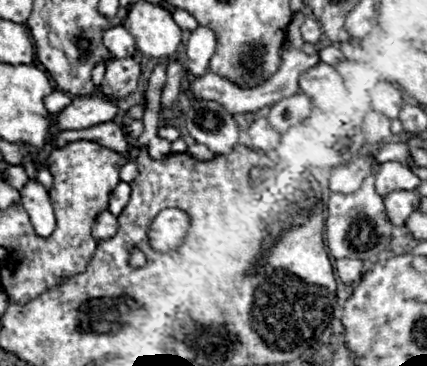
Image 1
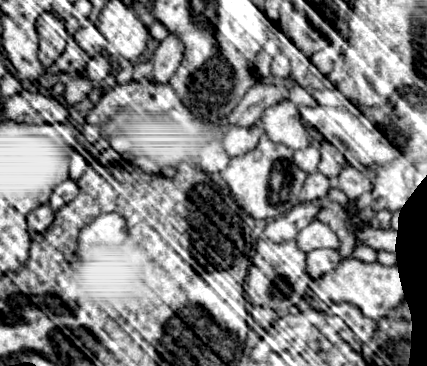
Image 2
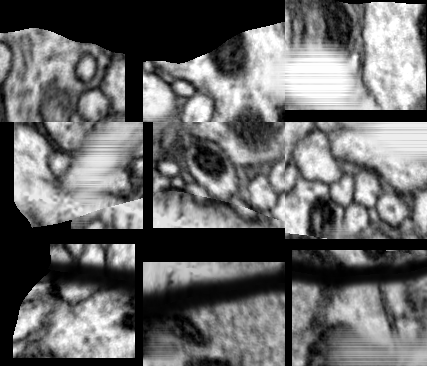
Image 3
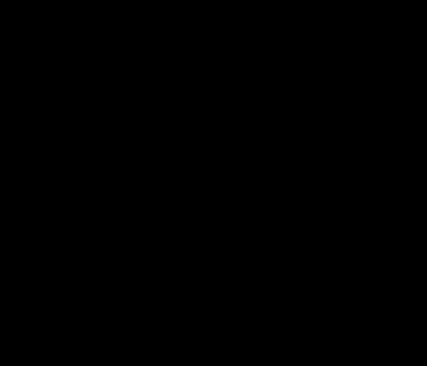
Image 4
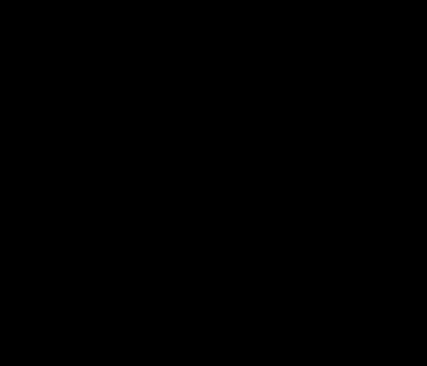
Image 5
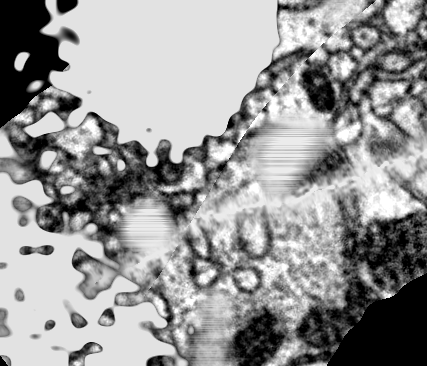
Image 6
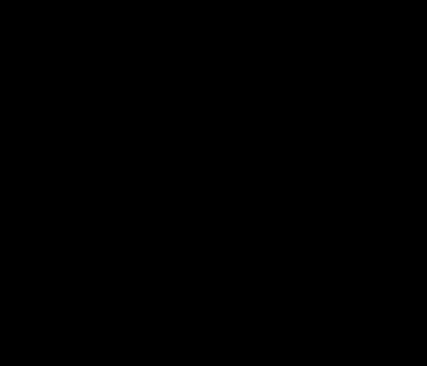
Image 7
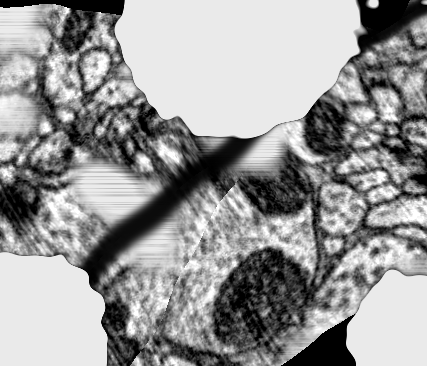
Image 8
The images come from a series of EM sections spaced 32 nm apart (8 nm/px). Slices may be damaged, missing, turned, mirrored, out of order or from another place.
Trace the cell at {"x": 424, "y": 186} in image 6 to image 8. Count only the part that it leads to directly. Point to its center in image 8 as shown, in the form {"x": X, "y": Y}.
{"x": 334, "y": 245}

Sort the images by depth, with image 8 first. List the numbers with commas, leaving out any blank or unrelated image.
8, 2, 3, 1, 6

